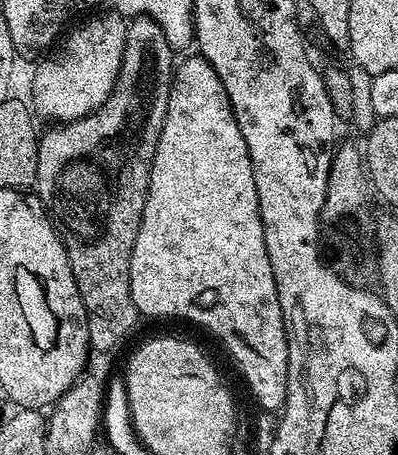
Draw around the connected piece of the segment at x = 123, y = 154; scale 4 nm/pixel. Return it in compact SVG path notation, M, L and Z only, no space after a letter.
M149 16L135 17L128 24L118 78L106 102L102 102L102 106L89 116L49 127L52 129L39 137L34 192L52 217L68 255L70 270L74 270L74 282L78 282L78 294L82 294L82 306L86 306L88 346L93 353L114 351L142 320L130 290L130 258L138 238L140 220L144 217L152 159L168 109L168 95L174 79L172 56L174 49L166 42L162 26Z

